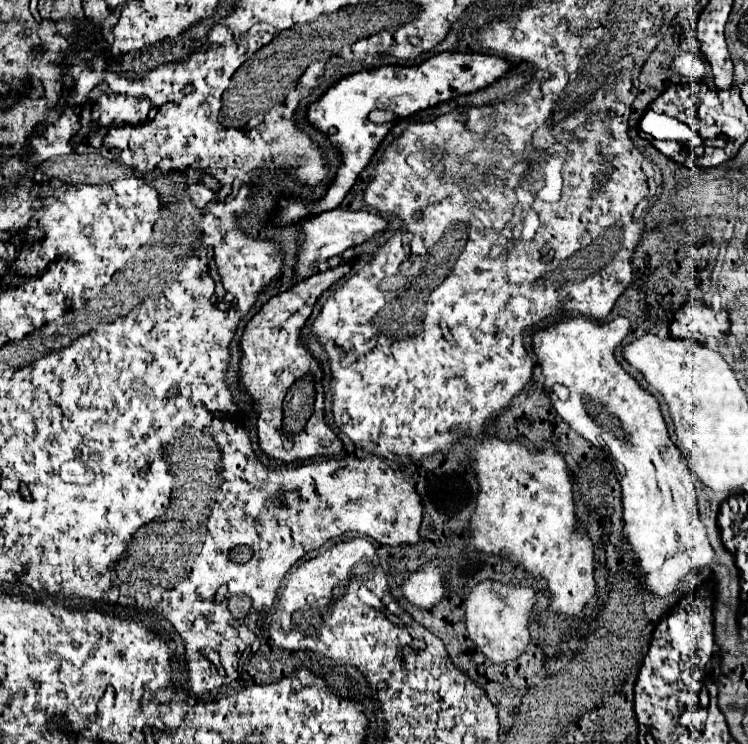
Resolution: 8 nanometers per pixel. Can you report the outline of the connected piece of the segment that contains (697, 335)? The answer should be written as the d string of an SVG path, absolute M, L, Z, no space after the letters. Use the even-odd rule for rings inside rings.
M692 300L674 314L674 320L670 324L670 336L692 338L702 344L710 336L724 338L728 334L728 328L730 320L726 312L716 312L702 300Z

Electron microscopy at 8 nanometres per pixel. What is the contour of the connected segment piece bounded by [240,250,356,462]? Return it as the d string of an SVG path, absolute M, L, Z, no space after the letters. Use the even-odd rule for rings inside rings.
M348 250L348 252L344 252L344 262L338 264L336 268L330 268L326 272L316 272L314 276L296 282L290 290L274 296L248 322L248 326L246 326L244 334L242 334L242 344L240 344L240 348L242 348L240 386L254 398L256 410L260 414L260 418L258 418L260 450L266 456L270 456L270 458L274 458L278 462L306 460L306 458L314 458L314 456L322 456L322 454L330 456L330 454L338 454L342 450L340 438L330 430L330 426L324 420L324 392L322 392L320 384L316 384L318 396L316 396L314 414L306 422L304 430L300 434L296 434L296 436L288 434L282 428L282 400L284 400L288 388L298 378L302 378L304 374L314 372L314 368L316 368L314 356L306 348L302 348L302 342L300 342L302 326L310 318L312 308L314 308L316 300L322 296L322 292L326 292L334 282L338 282L342 276L346 276L350 272L354 256L356 254L352 250ZM322 440L328 440L330 446L328 448L320 446Z

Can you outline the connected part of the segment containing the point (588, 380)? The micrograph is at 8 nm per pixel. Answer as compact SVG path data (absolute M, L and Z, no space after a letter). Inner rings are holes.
M572 316L534 332L532 348L538 356L544 374L544 390L548 392L552 408L574 432L604 450L610 464L616 468L622 486L624 540L632 546L634 560L644 574L646 590L656 598L664 598L675 591L681 579L706 568L714 558L714 550L698 514L696 474L672 444L656 398L640 388L640 384L614 358L614 348L622 344L628 332L630 320L624 316L610 322ZM554 384L562 384L570 390L566 402L552 394L550 388Z

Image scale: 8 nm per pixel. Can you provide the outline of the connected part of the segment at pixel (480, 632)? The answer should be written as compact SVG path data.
M484 580L465 600L465 624L468 636L478 646L478 650L493 663L516 660L526 652L530 644L530 622L534 604L536 592L530 586L510 586Z

